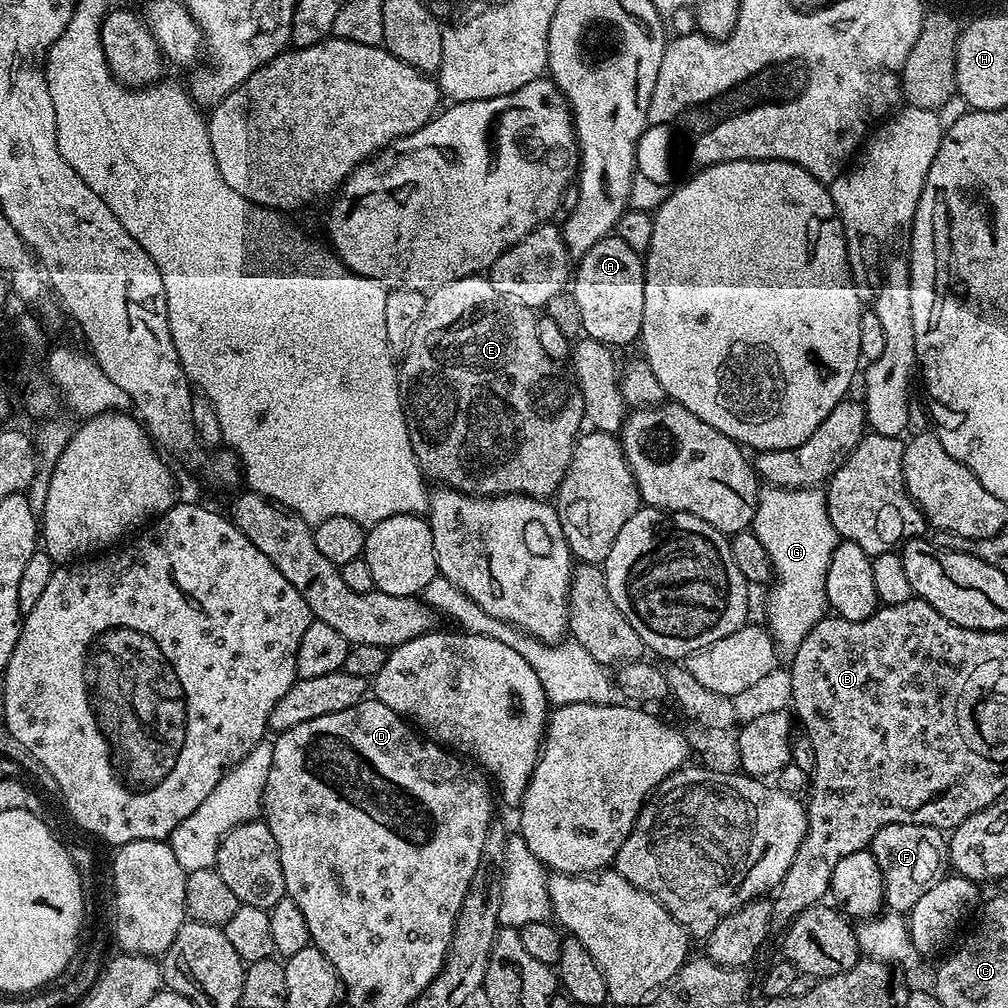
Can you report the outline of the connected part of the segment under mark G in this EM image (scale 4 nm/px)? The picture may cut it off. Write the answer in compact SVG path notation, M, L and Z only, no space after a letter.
M768 486L761 491L756 513L752 519L751 531L756 533L758 542L766 550L772 563L774 583L772 593L768 596L768 621L766 627L776 642L777 649L792 654L801 642L810 634L813 626L823 620L829 611L826 592L826 570L830 570L830 558L834 554L838 537L830 522L828 497L819 487L782 488Z

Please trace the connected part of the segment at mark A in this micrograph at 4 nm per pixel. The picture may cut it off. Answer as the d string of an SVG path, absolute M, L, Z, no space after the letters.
M610 235L602 238L602 242L596 243L590 250L586 250L584 256L579 257L574 275L570 280L570 291L574 302L578 302L578 311L582 314L583 335L589 340L597 340L609 346L616 344L636 344L642 330L642 318L646 306L646 294L644 293L644 260L641 253L630 250L622 238Z

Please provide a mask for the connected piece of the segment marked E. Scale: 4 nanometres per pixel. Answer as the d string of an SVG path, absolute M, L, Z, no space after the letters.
M473 274L466 278L458 278L454 282L446 282L442 286L431 289L431 291L427 293L424 302L424 309L422 310L422 318L418 318L418 326L414 326L414 334L410 338L410 346L408 347L407 352L403 353L402 359L399 361L398 375L400 378L400 400L404 403L404 421L408 427L412 449L416 455L416 461L418 462L421 472L424 473L425 477L427 477L429 481L440 480L436 482L443 482L447 485L447 487L455 488L457 492L466 492L470 496L534 496L537 498L548 498L559 490L562 478L566 474L566 470L572 461L572 451L574 450L576 441L582 432L580 423L583 425L586 417L584 415L582 394L578 390L573 390L570 387L569 377L567 375L564 377L563 374L560 373L561 365L557 363L557 361L552 360L550 358L550 354L546 354L546 350L542 350L542 346L538 342L538 326L536 325L537 319L537 313L533 311L533 309L522 306L510 298L506 298L506 294L498 294L498 290L494 290L494 286L489 282L487 275L484 274Z

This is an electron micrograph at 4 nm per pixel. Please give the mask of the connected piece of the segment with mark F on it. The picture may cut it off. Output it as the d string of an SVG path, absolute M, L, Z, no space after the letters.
M921 824L882 826L882 830L874 834L870 851L878 862L878 870L882 870L884 903L899 914L911 912L914 902L920 901L928 891L938 886L950 868L945 833L939 828Z

